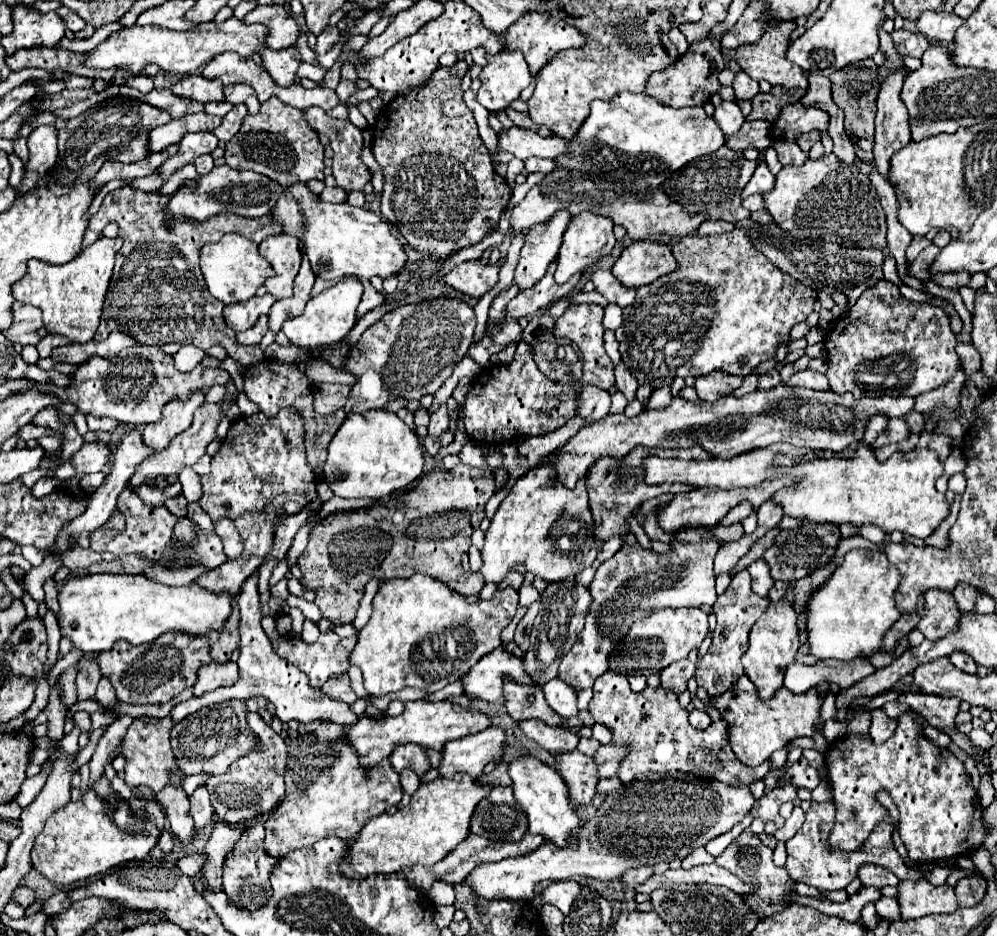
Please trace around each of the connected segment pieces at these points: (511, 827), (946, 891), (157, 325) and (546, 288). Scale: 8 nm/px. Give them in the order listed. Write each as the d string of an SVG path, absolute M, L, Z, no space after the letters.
M496 786L490 794L478 802L472 820L470 832L486 836L490 840L520 840L528 830L526 814L518 808L512 788Z
M926 880L900 882L896 898L902 920L920 918L926 914L952 914L958 908L952 886L934 886Z
M120 188L110 192L98 214L90 218L90 222L118 222L120 238L124 242L116 254L116 266L106 292L102 320L94 338L102 340L110 332L122 332L136 342L156 346L166 354L174 354L186 344L202 350L220 344L228 350L228 356L238 360L242 366L258 364L264 358L260 346L242 348L236 344L236 332L224 322L222 316L224 304L210 296L198 266L198 248L206 242L218 242L228 232L236 232L260 244L266 236L278 234L278 228L270 224L270 216L250 220L228 212L212 216L206 224L186 224L184 220L178 224L176 220L170 228L166 228L162 208L168 200L170 196L160 196L156 192Z
M554 262L550 264L546 276L534 284L534 288L526 290L526 292L520 292L510 304L508 304L508 312L506 312L506 318L512 318L512 320L520 320L528 314L536 314L540 312L542 308L558 302L560 298L568 296L574 286L578 284L580 276L576 276L574 280L568 280L566 284L556 284L554 282Z

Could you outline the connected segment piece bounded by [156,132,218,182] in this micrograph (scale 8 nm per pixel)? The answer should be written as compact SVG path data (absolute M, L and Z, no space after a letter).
M212 132L184 134L182 140L178 142L178 152L170 160L160 164L156 172L164 178L164 182L168 182L176 170L180 170L186 164L192 164L202 154L210 154L216 146L218 146L218 138L214 138Z

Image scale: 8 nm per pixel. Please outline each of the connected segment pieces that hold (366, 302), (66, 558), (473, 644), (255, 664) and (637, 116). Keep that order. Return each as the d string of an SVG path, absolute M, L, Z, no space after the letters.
M358 277L358 280L360 280L360 284L362 284L362 288L364 288L362 302L360 302L358 310L356 310L356 316L358 316L358 320L360 320L366 312L370 312L372 308L380 306L380 304L386 300L386 294L384 294L384 292L378 292L378 290L370 284L369 280L365 278Z
M74 546L62 554L62 563L64 566L74 570L86 570L92 564L102 560L101 554L93 551L90 548L84 549L79 546Z
M414 574L410 578L392 578L382 584L372 600L372 616L368 624L358 632L358 642L350 654L350 664L358 666L364 676L364 688L370 696L382 698L390 692L398 692L406 686L436 692L450 682L464 676L484 654L502 646L500 632L512 622L518 608L518 592L512 588L498 590L492 600L480 600L478 604L466 604L464 596L450 592L446 584L426 576Z
M258 570L252 576L248 576L246 582L242 584L242 590L238 594L238 606L240 606L240 658L238 658L240 680L238 680L238 684L219 687L212 692L202 694L200 697L191 697L186 702L176 704L170 710L170 718L174 722L180 722L188 714L194 714L204 707L214 706L218 702L228 702L228 700L246 702L252 696L264 696L266 700L270 700L276 706L276 716L282 722L290 722L292 718L296 718L302 724L308 724L318 718L324 718L324 720L328 718L338 724L354 724L354 720L358 720L358 716L346 704L330 700L320 690L310 688L304 672L300 672L298 668L294 668L292 664L288 664L286 660L282 660L280 656L274 654L272 644L260 626L262 608L260 608L260 592L258 592Z
M620 92L610 100L592 102L590 116L568 140L566 154L554 158L554 164L556 168L578 170L592 178L626 182L644 178L646 184L660 186L684 164L716 152L724 140L726 136L702 106L674 110L646 94Z

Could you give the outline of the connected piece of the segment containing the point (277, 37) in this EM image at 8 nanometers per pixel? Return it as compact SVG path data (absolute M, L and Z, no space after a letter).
M256 6L252 12L244 18L246 24L258 22L268 28L266 34L266 48L270 50L282 50L296 46L300 38L300 26L298 22L286 12L284 6Z

